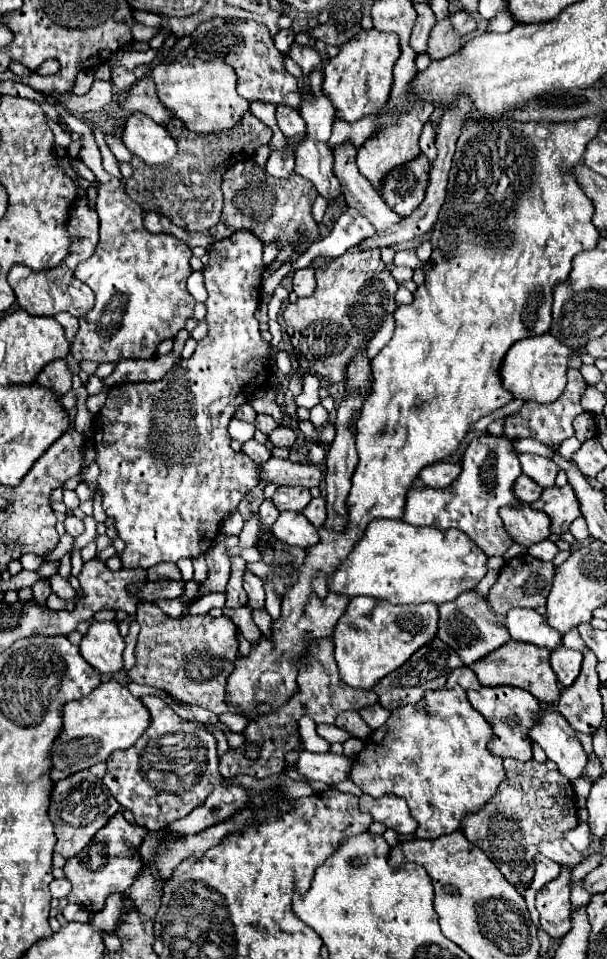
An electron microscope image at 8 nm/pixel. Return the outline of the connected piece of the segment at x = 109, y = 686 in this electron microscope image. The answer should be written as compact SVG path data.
M117 679L103 681L91 695L81 701L71 701L63 709L63 733L53 747L55 769L77 773L85 771L107 757L117 749L129 749L151 723L151 715L139 697L133 697L131 691Z

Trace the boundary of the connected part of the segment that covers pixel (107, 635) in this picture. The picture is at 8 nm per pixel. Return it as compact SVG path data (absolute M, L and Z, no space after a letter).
M93 621L79 647L83 659L101 675L113 675L123 669L125 641L115 621Z

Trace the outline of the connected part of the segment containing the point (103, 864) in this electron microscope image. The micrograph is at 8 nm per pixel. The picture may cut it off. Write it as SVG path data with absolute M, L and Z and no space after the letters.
M119 811L103 829L99 829L87 849L69 859L63 867L65 877L73 885L67 897L69 903L77 903L91 913L99 913L111 893L127 891L131 887L131 881L135 881L139 869L143 867L139 861L139 841L143 841L143 837L147 837L147 829L127 823L123 819L123 811Z

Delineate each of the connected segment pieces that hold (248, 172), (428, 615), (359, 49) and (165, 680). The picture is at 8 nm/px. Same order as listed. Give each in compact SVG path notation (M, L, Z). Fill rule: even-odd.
M249 159L243 163L235 163L231 169L227 169L221 187L225 193L221 223L231 231L243 227L255 233L263 243L269 243L275 237L279 237L281 243L287 243L297 235L297 229L301 231L301 241L319 239L319 225L311 217L311 207L317 193L311 181L299 177L297 173L287 179L277 179L267 175L265 169Z
M353 597L331 635L341 679L351 687L371 689L381 677L395 671L417 649L435 639L437 621L439 607L435 603L391 605L373 597Z
M359 31L355 39L341 47L339 55L329 59L325 65L323 77L323 93L331 99L333 107L337 109L337 119L347 123L355 123L367 115L379 113L389 97L391 91L391 69L393 63L399 59L399 39L395 33L381 33L381 31Z
M149 601L137 603L137 621L141 625L139 637L137 637L137 665L127 671L127 679L139 685L149 685L155 689L161 689L175 697L181 703L193 703L201 705L215 715L221 713L239 713L239 707L227 705L225 701L225 685L227 677L231 675L239 651L239 639L235 637L237 627L229 621L229 617L212 617L207 615L183 615L177 619L167 617L161 613L159 607L155 607Z

